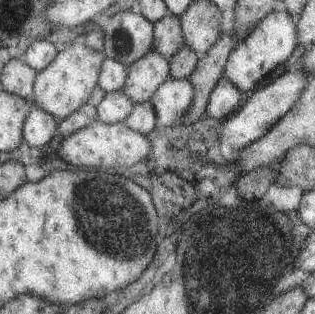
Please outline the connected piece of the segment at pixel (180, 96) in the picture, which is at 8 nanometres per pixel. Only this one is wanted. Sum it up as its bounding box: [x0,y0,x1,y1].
[148,77,193,128]

